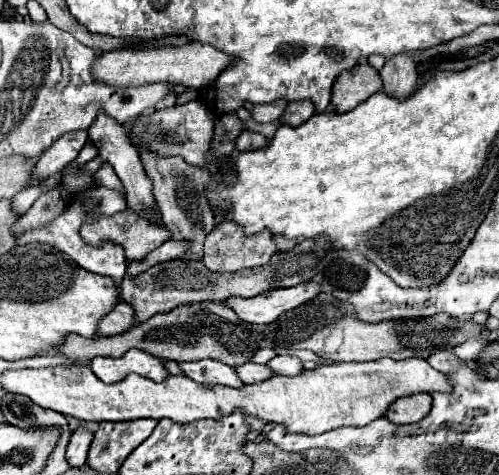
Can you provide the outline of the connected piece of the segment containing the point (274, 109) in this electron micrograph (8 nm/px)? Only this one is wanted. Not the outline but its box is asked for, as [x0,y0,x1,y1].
[251,99,287,123]

